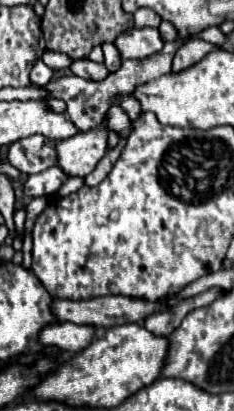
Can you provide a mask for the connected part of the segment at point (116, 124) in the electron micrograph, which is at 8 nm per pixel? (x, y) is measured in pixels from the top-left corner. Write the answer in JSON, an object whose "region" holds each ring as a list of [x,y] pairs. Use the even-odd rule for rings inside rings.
{"region":[[[119,102],[111,104],[111,108],[105,112],[105,126],[107,132],[115,132],[119,138],[127,138],[133,130],[133,122],[127,112],[119,106]]]}

